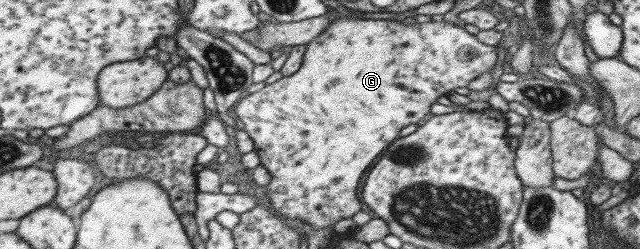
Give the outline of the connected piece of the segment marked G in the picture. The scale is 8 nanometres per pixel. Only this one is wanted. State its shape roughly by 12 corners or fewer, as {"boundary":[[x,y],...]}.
{"boundary":[[333,17],[233,111],[274,211],[361,211],[399,130],[497,60],[454,23]]}

